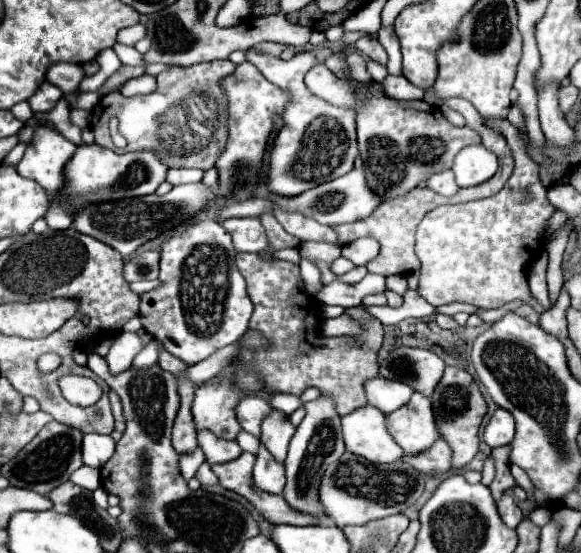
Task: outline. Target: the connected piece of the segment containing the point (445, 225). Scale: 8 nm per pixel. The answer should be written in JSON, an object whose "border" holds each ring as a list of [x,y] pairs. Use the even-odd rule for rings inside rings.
{"border":[[[490,119],[488,123],[506,135],[516,167],[514,167],[512,177],[500,189],[500,193],[486,197],[486,199],[470,201],[470,203],[436,207],[418,225],[416,255],[422,263],[422,277],[418,281],[418,293],[434,307],[452,303],[452,301],[470,303],[478,309],[496,309],[510,301],[524,301],[528,305],[534,303],[524,269],[528,269],[528,265],[542,251],[542,227],[548,221],[548,217],[554,213],[554,207],[546,199],[546,189],[542,187],[538,179],[538,165],[528,157],[520,131],[514,125],[510,125],[508,119]]]}

